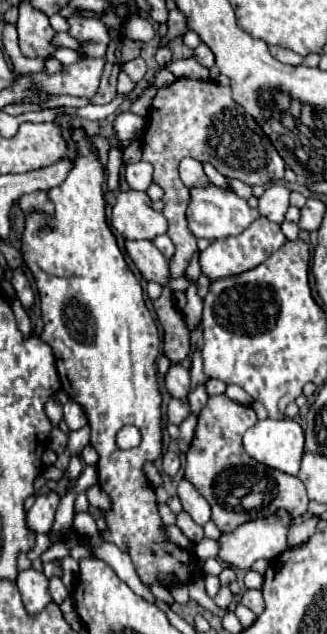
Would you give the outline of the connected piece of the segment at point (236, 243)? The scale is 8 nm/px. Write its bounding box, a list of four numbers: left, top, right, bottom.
[200,218,286,280]

